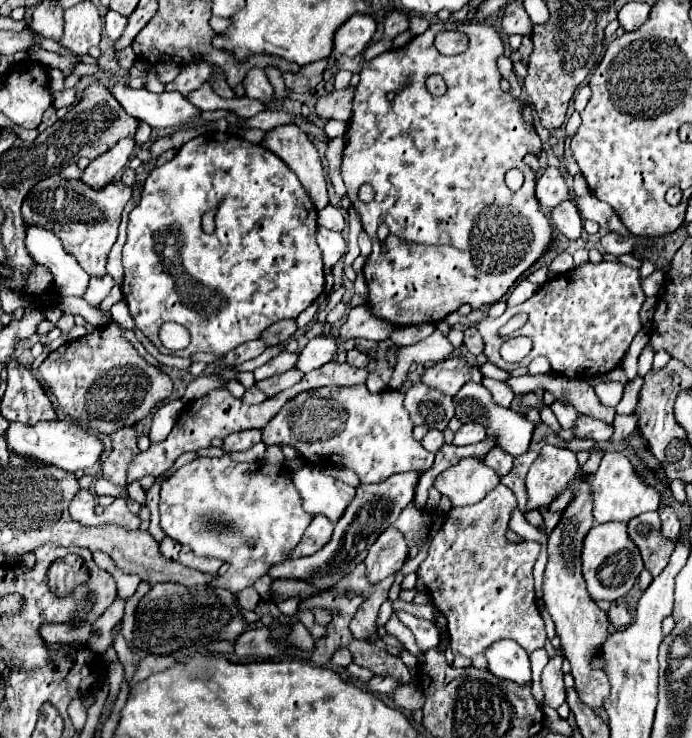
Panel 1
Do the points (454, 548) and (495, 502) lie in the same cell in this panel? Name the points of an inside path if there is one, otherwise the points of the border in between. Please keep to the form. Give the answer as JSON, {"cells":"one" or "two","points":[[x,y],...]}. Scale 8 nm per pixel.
{"cells":"one","points":[[479,531]]}

